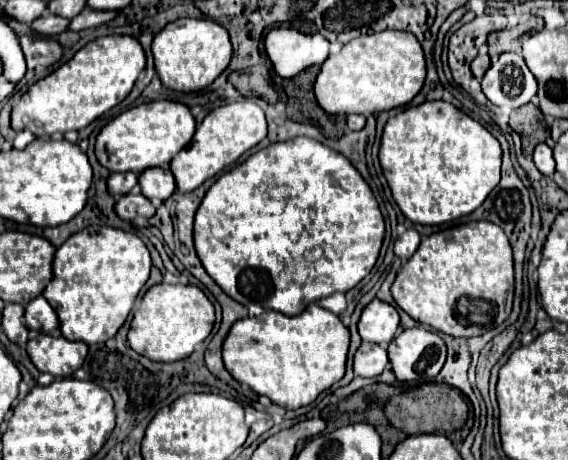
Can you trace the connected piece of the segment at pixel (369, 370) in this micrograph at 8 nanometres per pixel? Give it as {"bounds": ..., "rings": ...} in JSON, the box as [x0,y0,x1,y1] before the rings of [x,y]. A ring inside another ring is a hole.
{"bounds":[354,343,388,377],"rings":[[[362,343],[354,355],[354,373],[360,377],[376,377],[388,365],[388,353],[376,343]]]}

